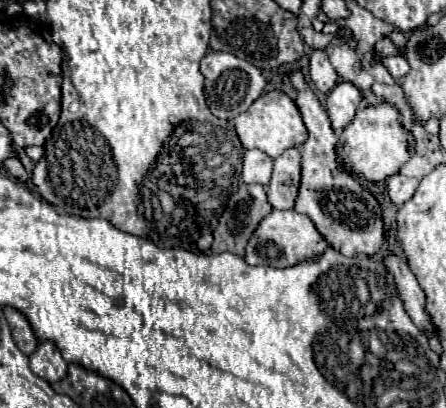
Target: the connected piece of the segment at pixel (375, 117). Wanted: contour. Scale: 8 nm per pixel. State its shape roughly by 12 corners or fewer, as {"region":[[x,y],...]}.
{"region":[[391,103],[359,109],[339,161],[375,183],[415,153]]}

